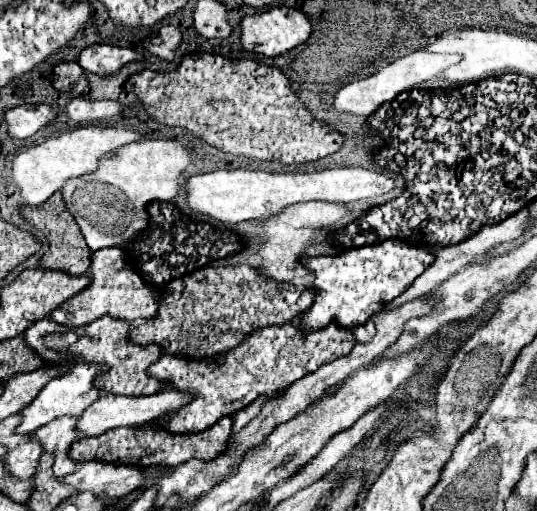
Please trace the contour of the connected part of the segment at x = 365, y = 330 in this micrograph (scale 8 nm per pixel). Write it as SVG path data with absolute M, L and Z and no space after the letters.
M370 319L370 321L366 321L364 325L360 325L360 327L354 327L354 329L352 329L352 333L354 333L356 341L360 341L360 343L364 343L364 341L370 341L370 339L374 337L374 321Z

